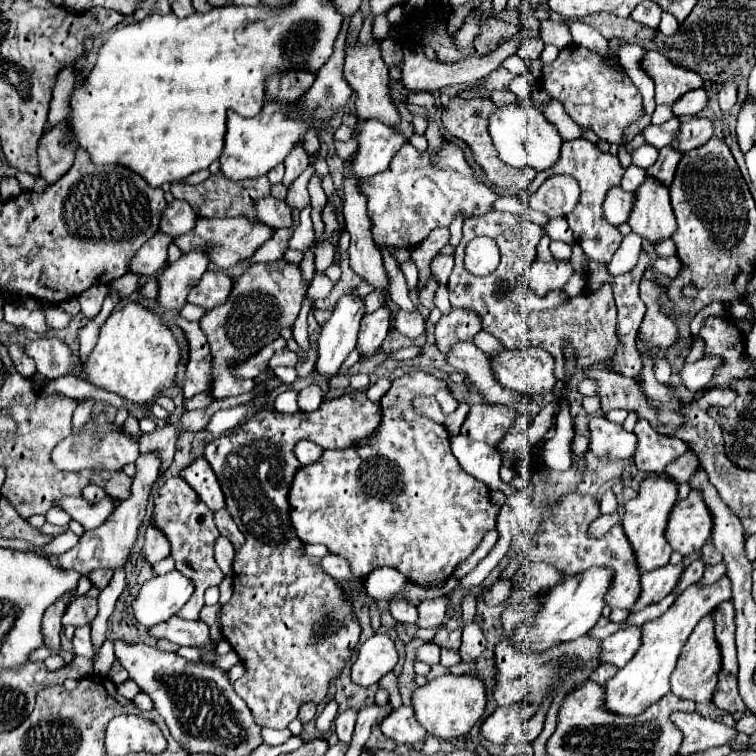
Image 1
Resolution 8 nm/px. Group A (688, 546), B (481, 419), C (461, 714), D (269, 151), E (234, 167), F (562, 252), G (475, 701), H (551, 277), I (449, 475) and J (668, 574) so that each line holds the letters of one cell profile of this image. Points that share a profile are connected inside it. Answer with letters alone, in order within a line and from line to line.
A
B
C G
D E
F
H
I
J

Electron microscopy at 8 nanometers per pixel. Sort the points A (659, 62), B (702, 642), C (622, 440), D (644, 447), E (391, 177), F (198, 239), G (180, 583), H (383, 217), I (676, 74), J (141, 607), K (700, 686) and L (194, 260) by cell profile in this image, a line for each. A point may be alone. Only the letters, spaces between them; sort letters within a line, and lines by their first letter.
A I
B K
C
D
E H
F
G J
L

